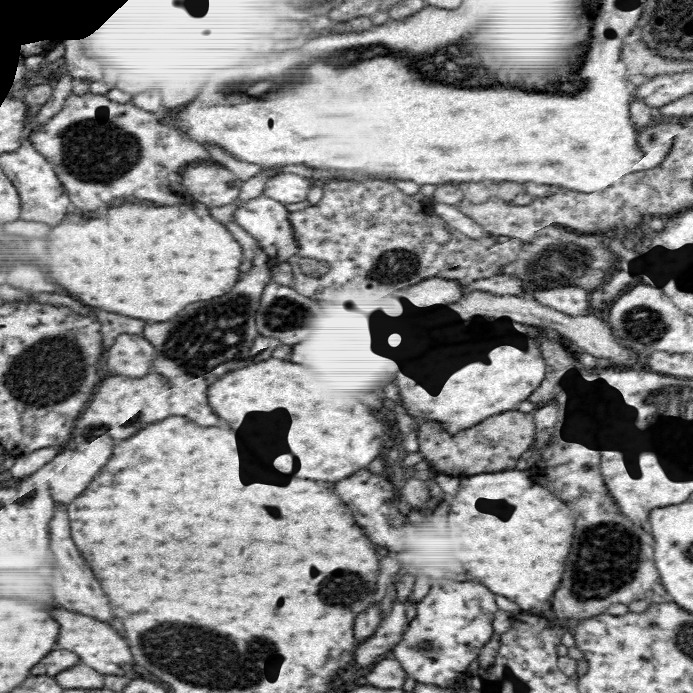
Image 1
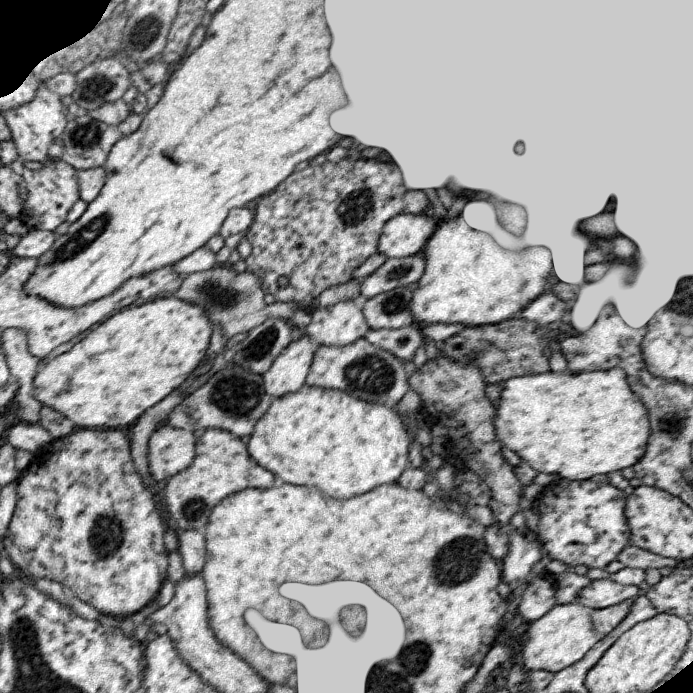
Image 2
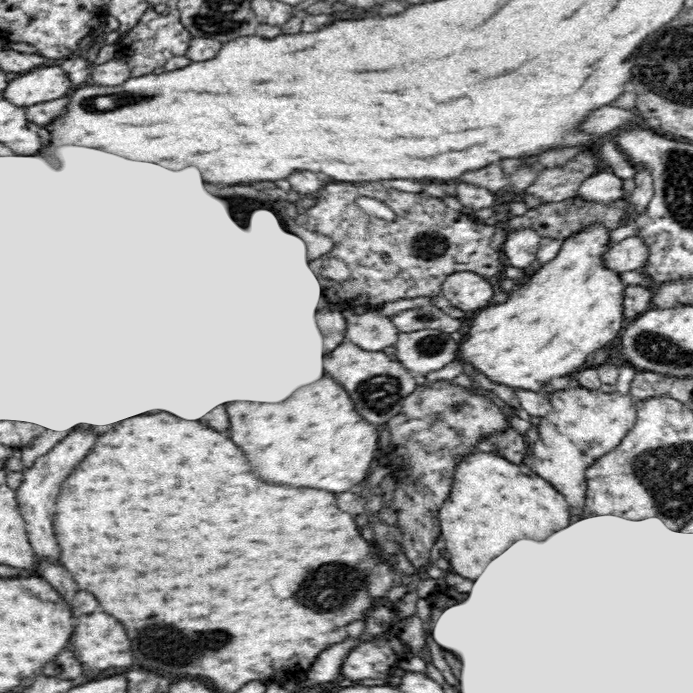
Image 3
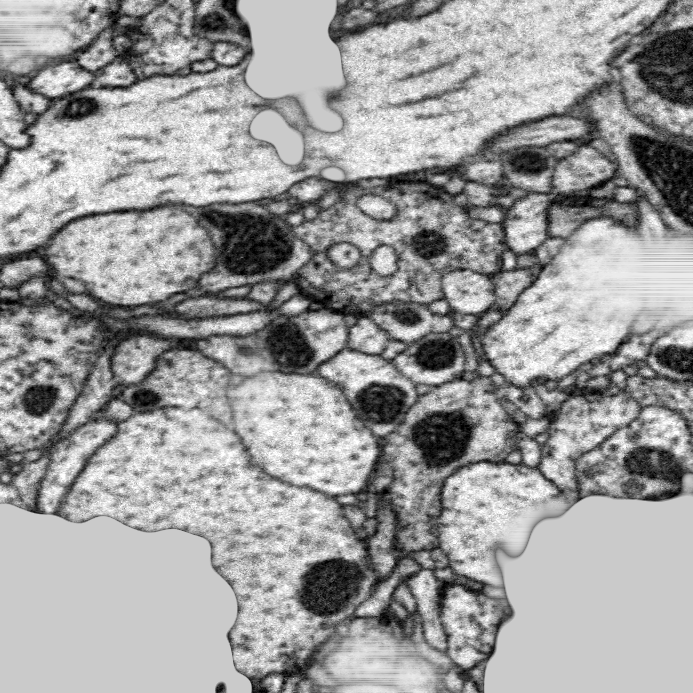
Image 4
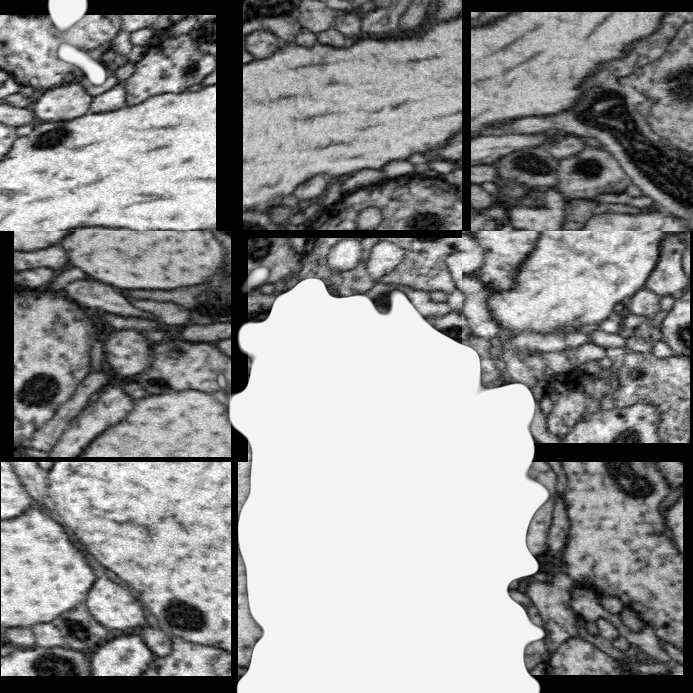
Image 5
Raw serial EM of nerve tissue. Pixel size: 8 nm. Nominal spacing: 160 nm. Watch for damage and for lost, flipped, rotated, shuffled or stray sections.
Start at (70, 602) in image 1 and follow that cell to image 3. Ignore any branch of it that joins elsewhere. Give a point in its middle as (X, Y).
(37, 500)

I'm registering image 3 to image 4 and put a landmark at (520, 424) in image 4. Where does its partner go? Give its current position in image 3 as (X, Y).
(522, 415)

